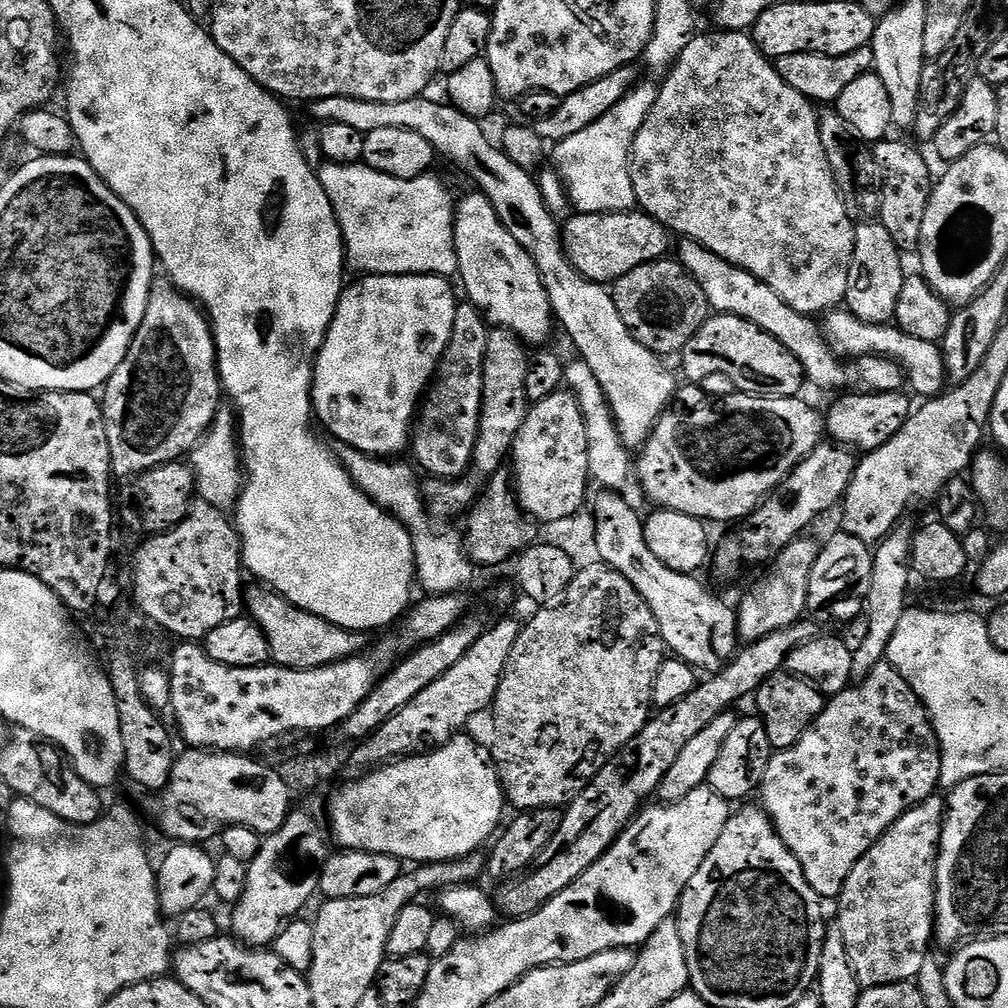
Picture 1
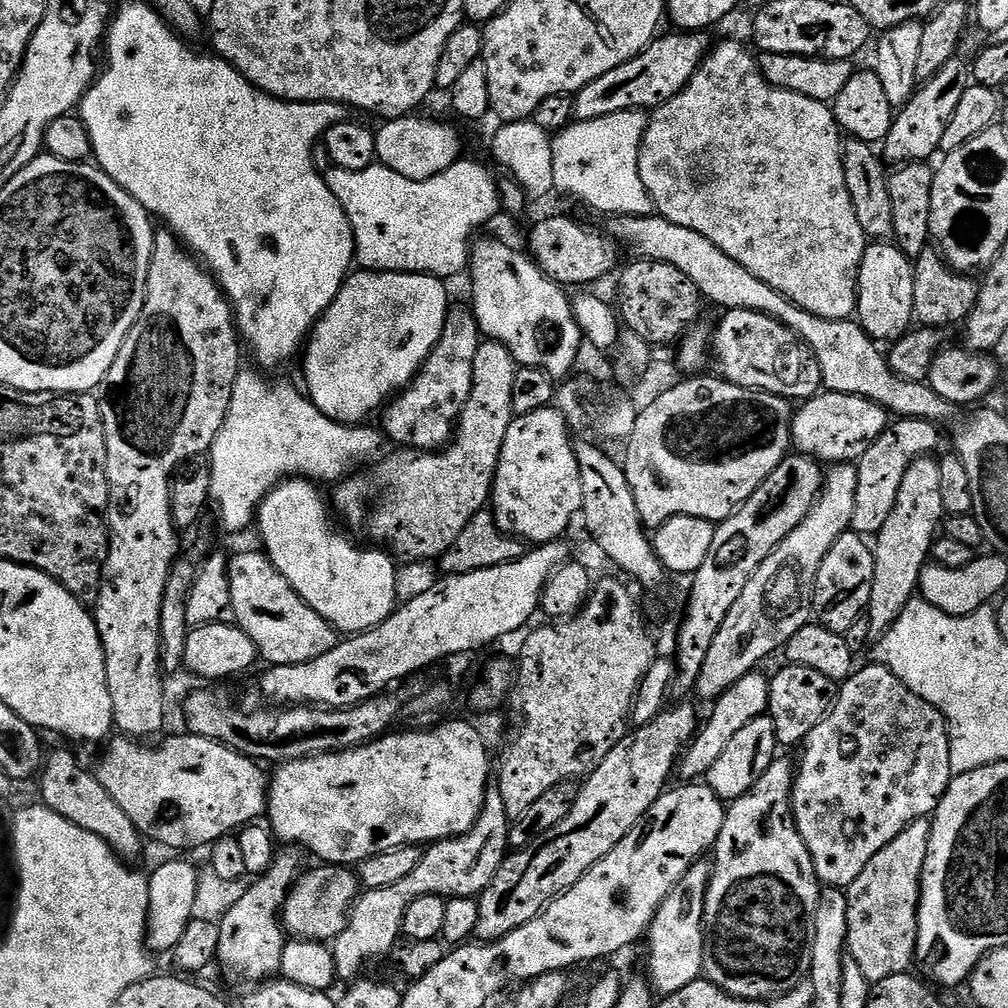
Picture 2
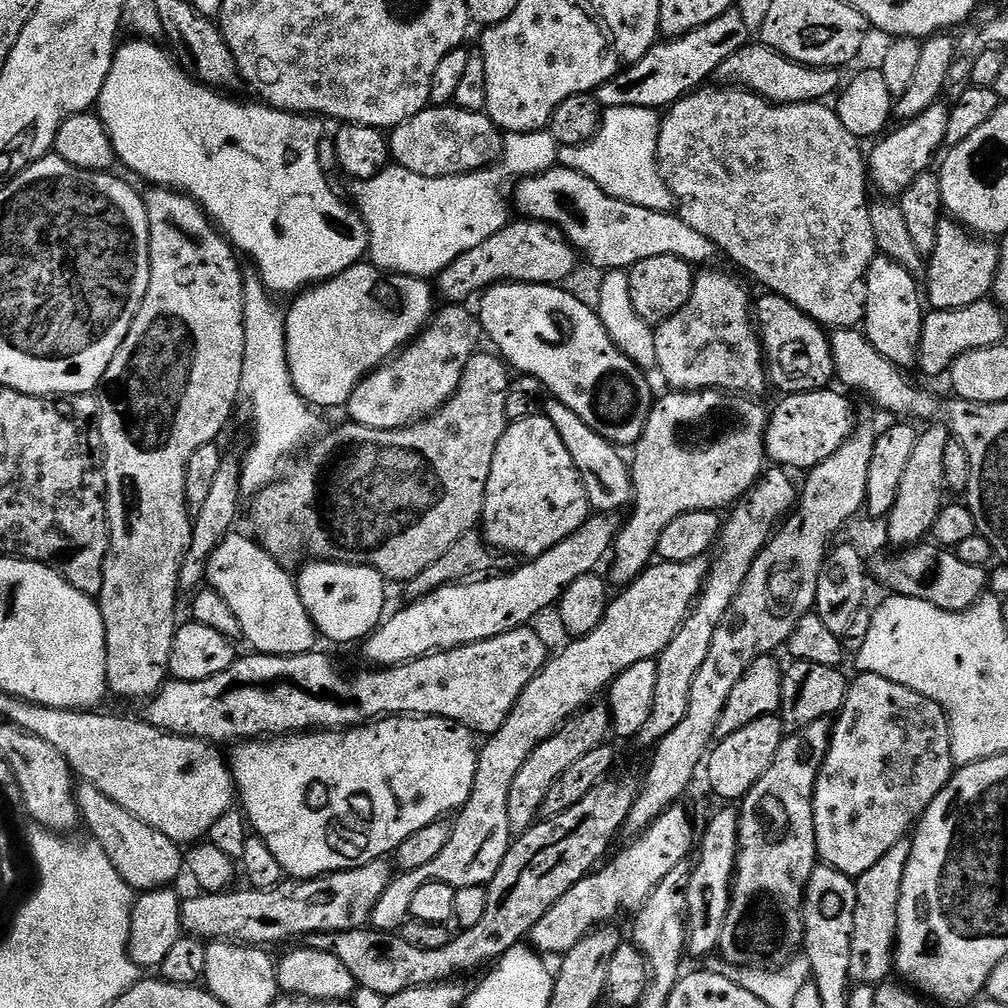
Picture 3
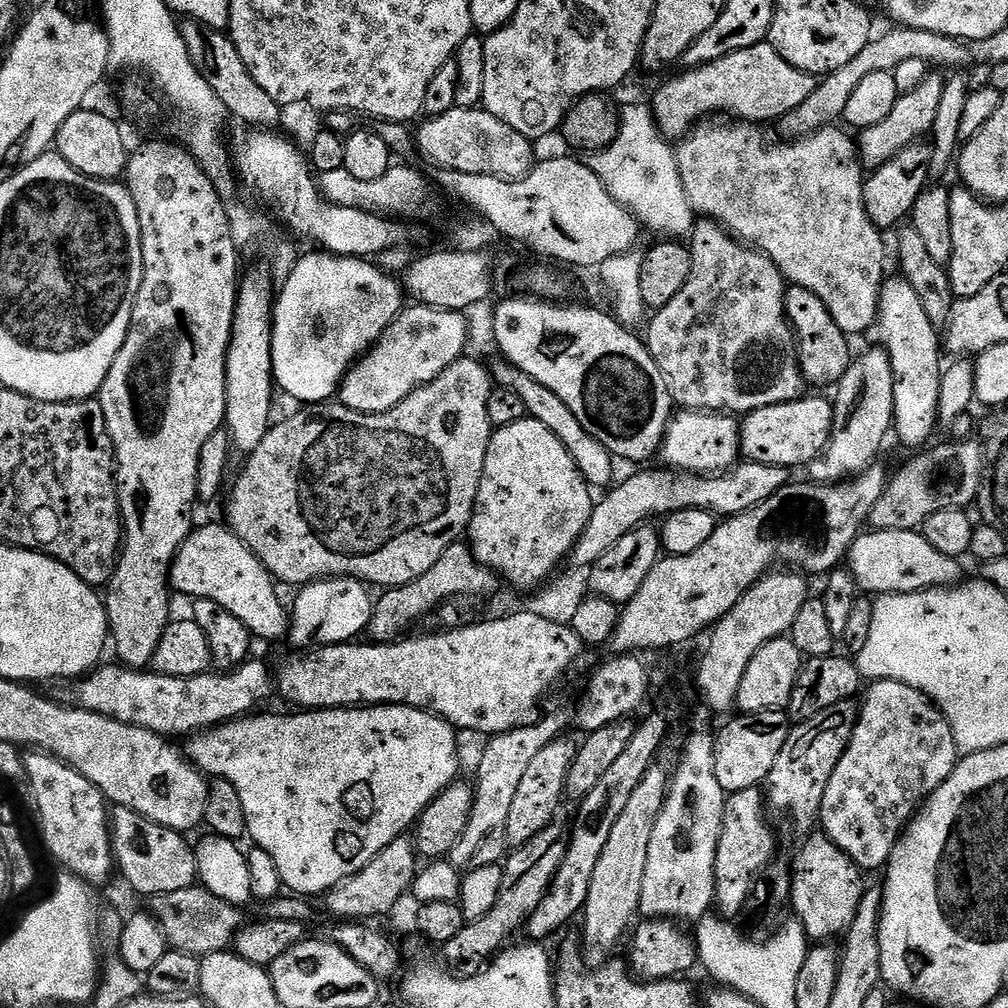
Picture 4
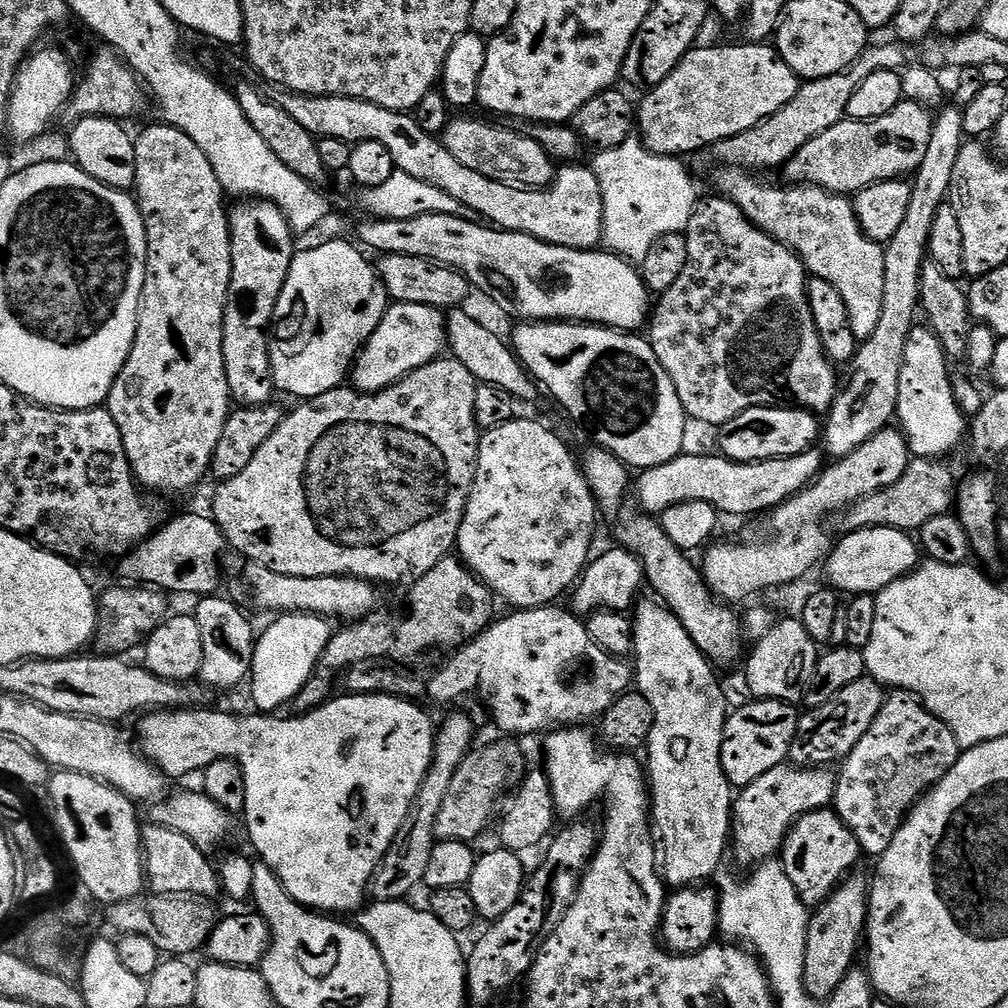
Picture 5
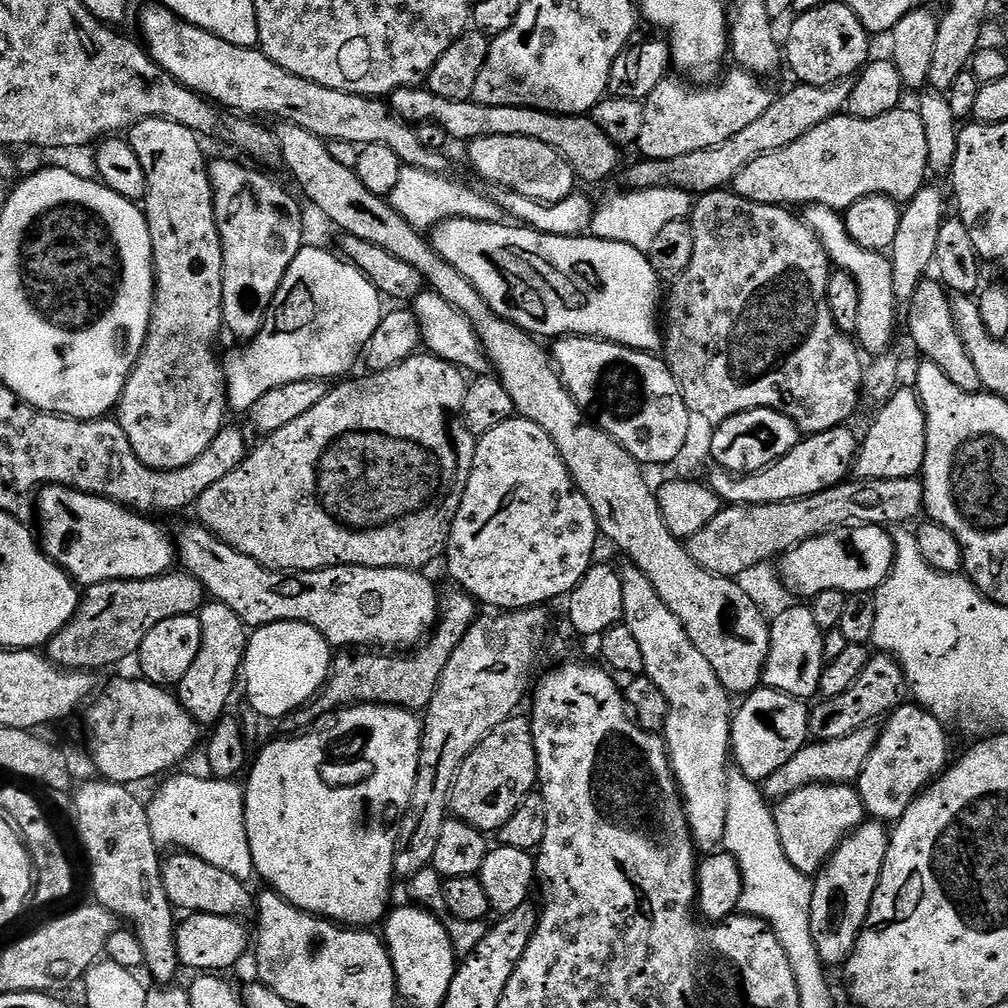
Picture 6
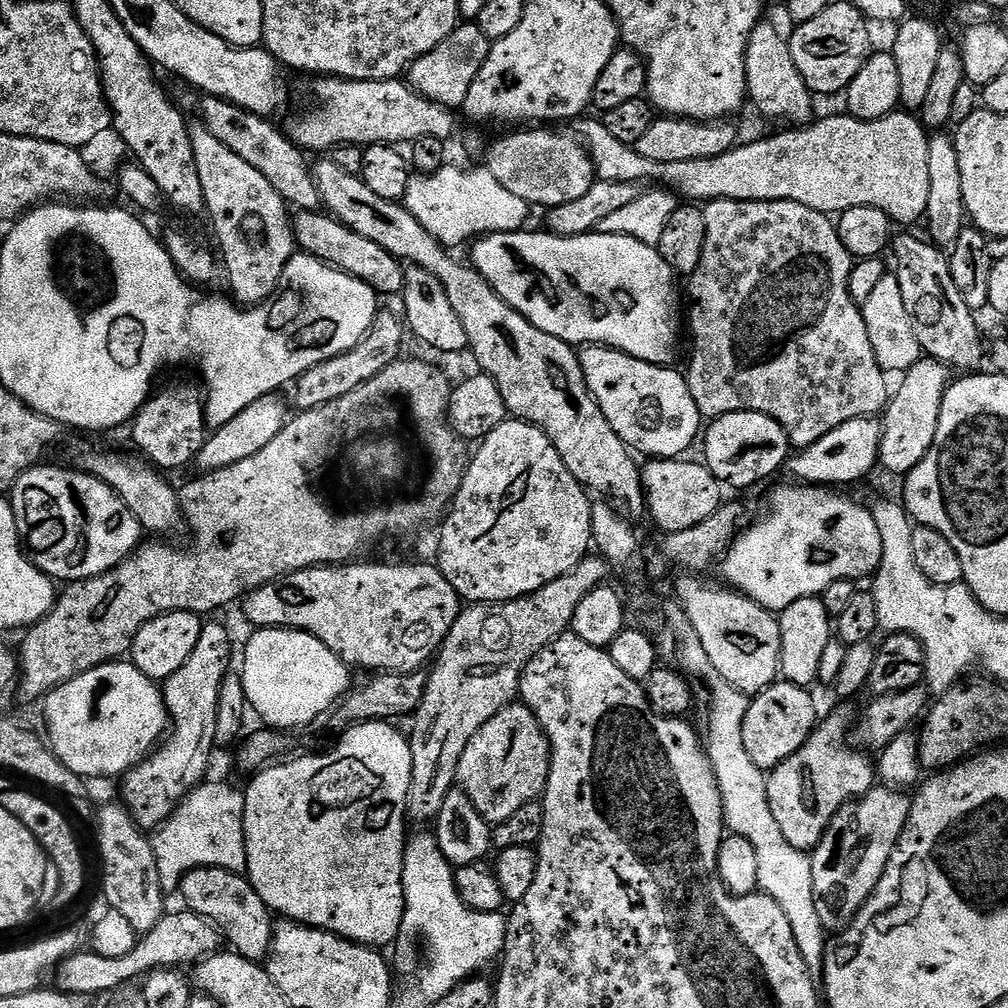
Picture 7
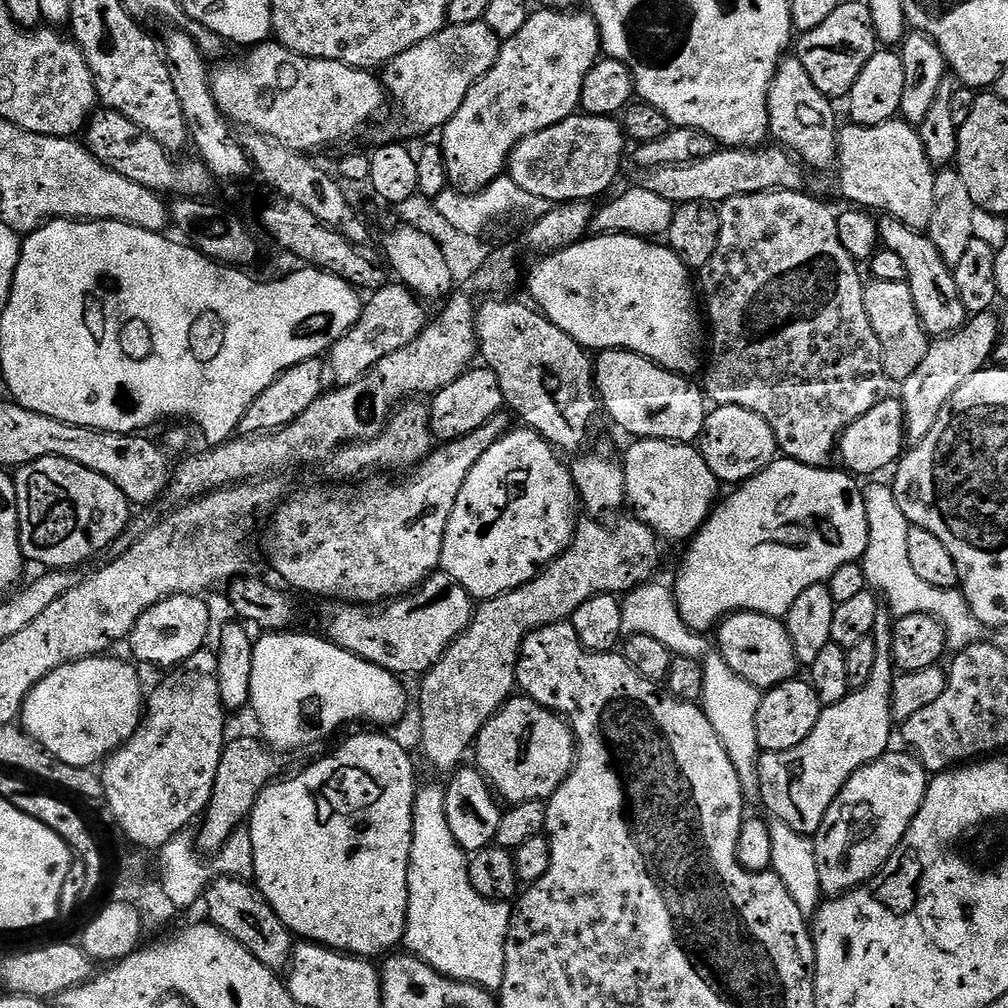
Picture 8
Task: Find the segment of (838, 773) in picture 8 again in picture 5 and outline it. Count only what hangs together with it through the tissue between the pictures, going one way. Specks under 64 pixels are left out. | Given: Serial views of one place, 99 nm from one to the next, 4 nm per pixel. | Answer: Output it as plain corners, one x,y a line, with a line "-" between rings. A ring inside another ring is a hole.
819,808
816,812
808,812
802,819
793,824
784,840
782,849
782,863
786,878
794,882
794,890
798,890
798,898
809,906
819,906
832,895
834,889
840,885
840,881
853,871
856,863
862,860
860,844
854,838
854,834
842,822
842,818
835,810

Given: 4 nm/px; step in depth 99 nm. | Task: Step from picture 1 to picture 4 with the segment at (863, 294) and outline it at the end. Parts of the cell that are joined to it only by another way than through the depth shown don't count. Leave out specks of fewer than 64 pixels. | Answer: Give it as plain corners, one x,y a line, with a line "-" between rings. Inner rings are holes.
899,274
889,275
880,288
880,310
874,325
874,333
890,358
894,374
894,436
908,448
919,449
927,445
932,430
937,429
938,390
940,389
940,352
942,340
937,325
926,318
914,286
-
925,443
925,444
924,444
-
919,444
924,444
920,445

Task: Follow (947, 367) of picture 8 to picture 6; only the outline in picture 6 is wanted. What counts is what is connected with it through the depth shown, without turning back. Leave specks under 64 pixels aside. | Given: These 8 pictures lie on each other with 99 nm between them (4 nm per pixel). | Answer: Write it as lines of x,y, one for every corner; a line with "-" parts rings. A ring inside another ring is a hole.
900,386
879,408
880,413
873,418
868,433
859,441
855,475
862,480
916,476
923,469
926,458
926,418
920,397
911,387

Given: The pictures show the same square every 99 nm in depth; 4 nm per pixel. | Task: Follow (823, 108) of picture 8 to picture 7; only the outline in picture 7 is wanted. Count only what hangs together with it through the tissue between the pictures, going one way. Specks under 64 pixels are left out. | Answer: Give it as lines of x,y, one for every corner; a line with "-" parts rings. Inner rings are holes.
761,22
752,32
746,54
746,76
748,78
748,95
751,103
756,103
756,108
764,116
808,116
812,112
814,94
806,86
802,74
798,74
798,66
794,66
794,54
790,54
788,40
772,24

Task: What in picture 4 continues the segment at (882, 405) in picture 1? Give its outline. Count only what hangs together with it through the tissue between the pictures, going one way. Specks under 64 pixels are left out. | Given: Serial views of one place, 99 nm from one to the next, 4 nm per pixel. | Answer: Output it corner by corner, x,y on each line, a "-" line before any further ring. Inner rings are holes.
805,395
789,404
775,404
747,413
740,420
740,450
753,464
769,464
785,470
806,466
826,446
832,433
831,399

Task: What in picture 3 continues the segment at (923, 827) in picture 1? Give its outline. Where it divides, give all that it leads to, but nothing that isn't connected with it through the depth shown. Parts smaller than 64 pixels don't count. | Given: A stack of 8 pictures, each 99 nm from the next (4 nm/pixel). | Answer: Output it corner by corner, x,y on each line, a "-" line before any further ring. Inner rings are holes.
905,838
890,846
866,874
855,877
856,905
854,906
854,930
850,934
850,974
853,985
879,985
894,972
896,955
896,922
898,902
902,894
902,878
906,874
906,862
910,862
911,839

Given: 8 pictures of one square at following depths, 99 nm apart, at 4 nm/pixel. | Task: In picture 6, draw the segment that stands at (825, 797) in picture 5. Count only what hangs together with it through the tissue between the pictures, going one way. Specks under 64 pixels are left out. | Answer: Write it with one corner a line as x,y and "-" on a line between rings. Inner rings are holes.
875,727
859,728
852,734
846,734
844,738
833,740
818,740
805,744
786,766
778,766
774,774
770,774
768,780
763,781
762,791
769,801
779,802
785,796
789,796
794,790
811,784
846,784
851,785
859,781
862,766
866,766
866,758
876,745
878,732

